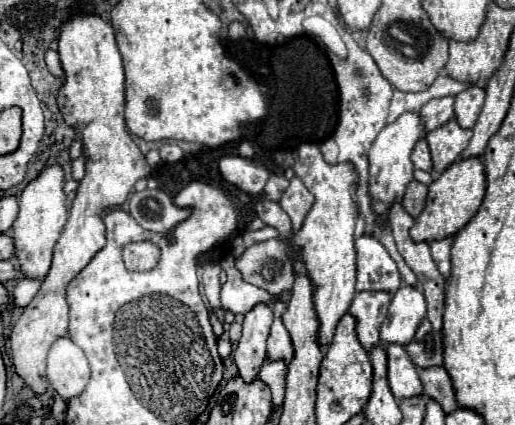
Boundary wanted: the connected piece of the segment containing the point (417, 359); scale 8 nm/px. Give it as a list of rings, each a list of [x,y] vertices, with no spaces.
[[[428,319],[420,323],[414,339],[406,345],[406,353],[420,369],[442,365],[442,335],[430,327]]]

